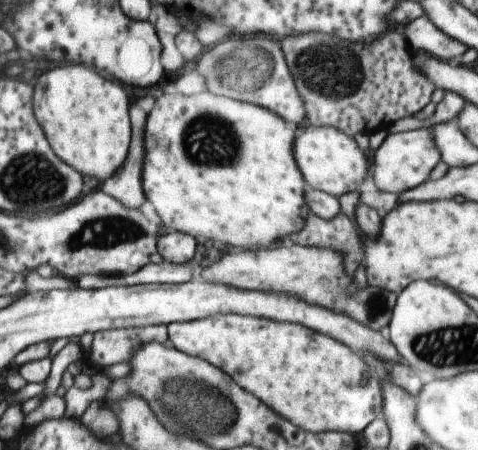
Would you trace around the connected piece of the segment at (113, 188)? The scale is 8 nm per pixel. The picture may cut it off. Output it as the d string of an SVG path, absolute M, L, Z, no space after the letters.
M137 99L130 100L132 154L128 154L128 162L124 160L124 166L120 166L120 174L112 174L112 178L100 182L100 191L120 200L122 206L128 206L132 210L140 208L145 199L140 188L140 170L142 170L142 160L144 160L142 128L144 128L147 114L136 101Z

